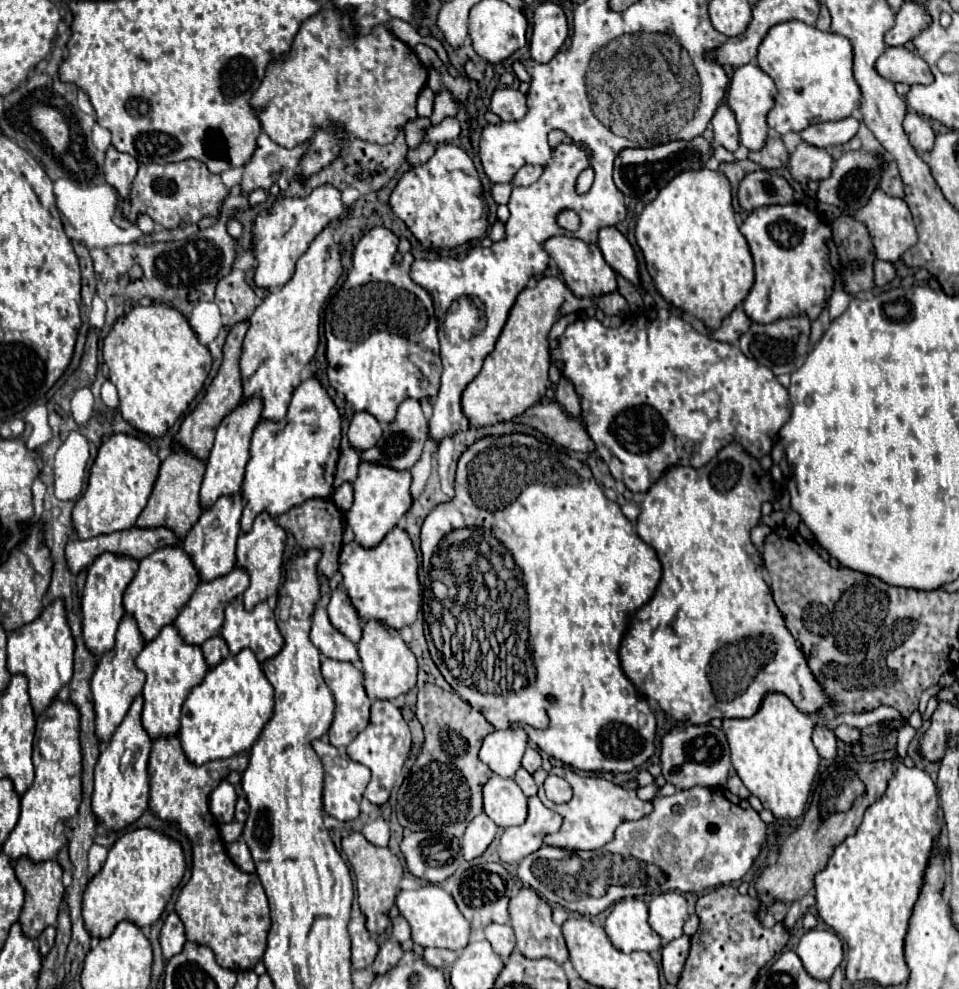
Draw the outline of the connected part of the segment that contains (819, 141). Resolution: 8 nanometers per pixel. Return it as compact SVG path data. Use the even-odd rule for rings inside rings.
M848 116L848 118L836 120L836 122L812 124L804 132L800 132L800 136L802 136L804 142L808 142L812 146L830 148L830 146L846 144L850 138L854 138L858 126L860 126L860 122L852 116Z

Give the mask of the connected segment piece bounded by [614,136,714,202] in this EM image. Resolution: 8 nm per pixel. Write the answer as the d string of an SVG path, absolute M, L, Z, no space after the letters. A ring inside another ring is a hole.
M696 136L692 140L672 140L668 144L652 148L624 148L614 162L614 182L626 196L642 202L652 202L674 176L686 170L704 168L712 154L714 154L712 142L708 142L702 136Z

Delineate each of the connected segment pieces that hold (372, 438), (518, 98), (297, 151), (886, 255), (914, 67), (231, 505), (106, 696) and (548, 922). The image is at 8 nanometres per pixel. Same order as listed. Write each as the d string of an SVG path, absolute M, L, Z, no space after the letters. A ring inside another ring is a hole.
M368 412L354 414L350 428L348 428L348 440L356 450L364 452L368 448L374 448L376 442L380 440L380 436L382 436L380 424L372 414L368 414Z
M518 88L496 90L490 110L502 120L520 120L526 114L526 96Z
M264 132L258 138L258 148L252 156L252 160L246 164L242 174L242 188L250 192L252 188L262 186L264 190L270 190L270 186L276 182L276 174L286 170L298 170L300 160L310 148L310 140L294 146L284 148L276 142L272 142Z
M876 188L870 196L870 200L858 208L858 210L848 210L848 214L862 222L872 238L872 244L874 244L874 250L876 250L876 256L880 260L886 260L886 262L896 262L910 246L916 244L916 228L914 228L914 222L912 222L912 214L906 206L906 202L902 198L894 198L894 196L888 196L884 194L880 188Z
M888 46L876 60L876 70L882 78L890 82L906 82L906 84L932 82L932 72L928 64L918 54L912 54L904 46L894 46L894 48Z
M242 492L220 496L216 504L204 510L204 514L186 534L182 548L192 556L200 572L200 580L212 580L216 576L224 576L224 572L230 572L236 566L236 540L240 536L240 516L244 506L246 506L246 500Z
M124 614L118 634L116 634L116 644L112 650L104 652L96 672L92 676L92 694L94 694L94 708L96 708L96 736L100 740L110 740L112 732L118 728L118 724L124 720L132 700L136 694L142 692L144 686L144 672L136 666L136 656L144 648L144 638L142 632L134 620L132 614Z
M520 888L516 896L510 900L510 920L512 928L516 934L516 948L526 956L526 958L552 958L558 964L564 964L568 958L568 950L564 944L562 928L554 924L552 920L552 908L544 898L540 898L532 888Z

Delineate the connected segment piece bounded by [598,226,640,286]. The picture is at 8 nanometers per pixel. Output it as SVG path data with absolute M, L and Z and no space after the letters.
M614 226L600 228L600 232L598 232L598 248L602 250L604 260L618 274L622 274L626 280L634 282L636 286L640 286L638 262L636 262L634 250L632 250L630 242Z

